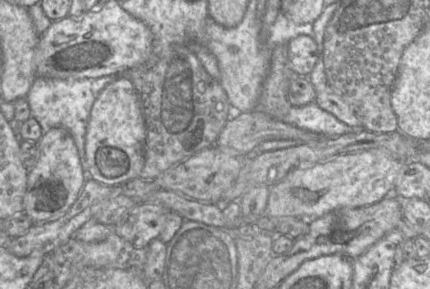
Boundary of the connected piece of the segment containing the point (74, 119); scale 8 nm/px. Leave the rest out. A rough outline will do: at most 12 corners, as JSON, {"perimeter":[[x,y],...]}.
{"perimeter":[[141,67],[99,78],[37,76],[25,97],[43,133],[71,134],[86,181],[92,106],[100,92]]}

